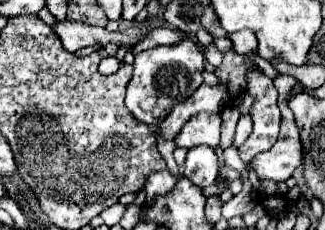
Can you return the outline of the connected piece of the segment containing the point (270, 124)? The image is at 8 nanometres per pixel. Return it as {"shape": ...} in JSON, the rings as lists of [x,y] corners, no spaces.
{"shape":[[[258,70],[258,74],[250,74],[248,94],[254,98],[254,106],[250,110],[254,130],[240,146],[240,156],[246,160],[270,150],[280,130],[280,110],[276,106],[278,90],[274,88],[272,80],[262,74],[262,70]]]}

